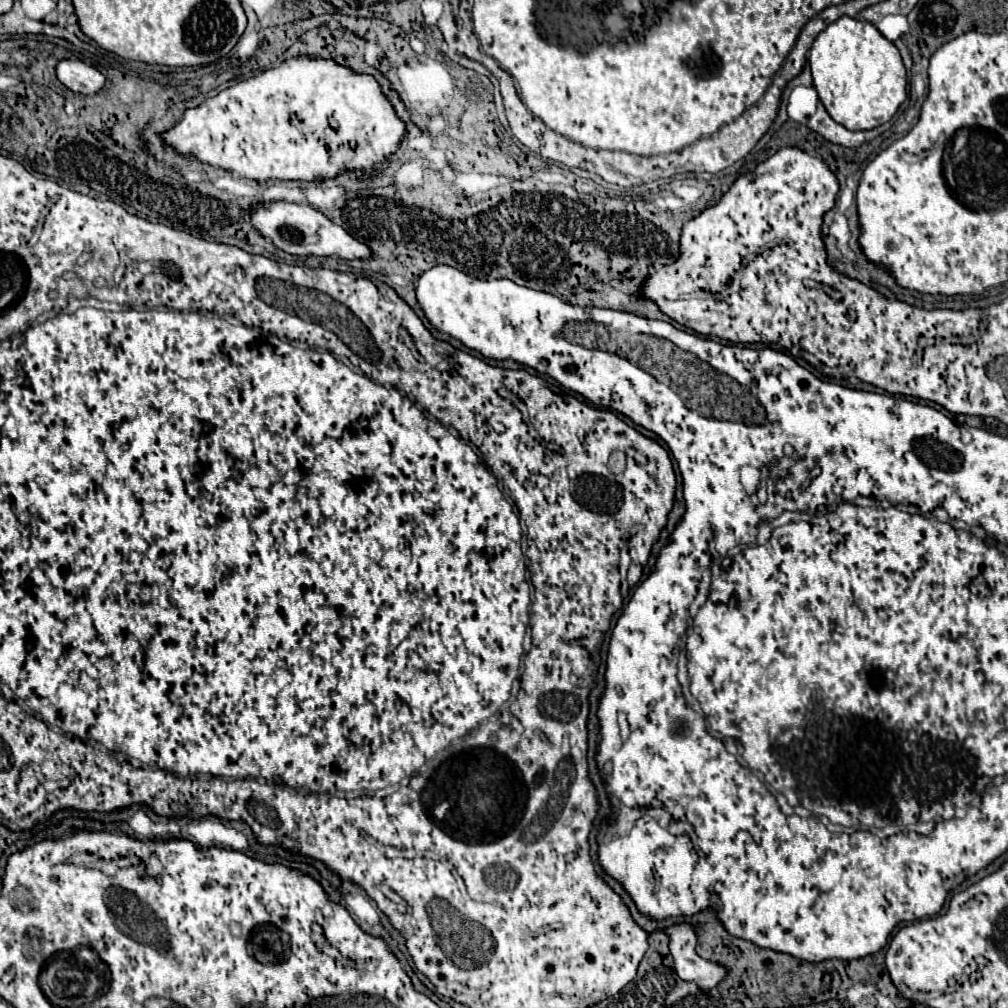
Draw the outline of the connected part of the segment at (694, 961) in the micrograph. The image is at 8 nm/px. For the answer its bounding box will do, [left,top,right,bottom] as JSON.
[664,922,728,991]

